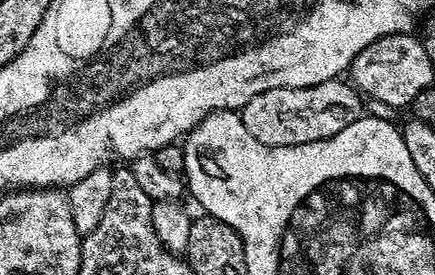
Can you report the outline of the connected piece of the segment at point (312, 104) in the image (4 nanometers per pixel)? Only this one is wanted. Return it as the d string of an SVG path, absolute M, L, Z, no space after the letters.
M343 78L327 79L306 88L282 88L279 85L268 87L265 91L257 90L248 98L242 107L244 124L263 143L272 143L276 147L293 147L303 143L317 143L323 139L334 137L346 125L358 121L365 114L361 92L351 82Z

